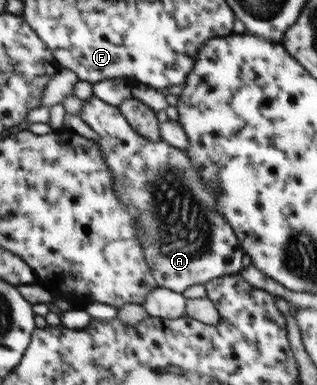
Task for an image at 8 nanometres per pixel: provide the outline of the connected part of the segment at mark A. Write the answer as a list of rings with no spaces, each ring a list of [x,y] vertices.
[[[96,96],[83,101],[79,116],[101,137],[98,144],[105,163],[113,172],[113,187],[116,188],[119,199],[130,209],[137,211],[135,219],[142,234],[141,243],[145,243],[145,259],[152,266],[157,287],[183,293],[194,285],[205,285],[214,279],[239,273],[243,268],[242,256],[245,251],[232,227],[216,209],[219,189],[209,186],[202,179],[186,150],[172,147],[162,139],[146,139],[128,123],[118,105],[106,103]]]

